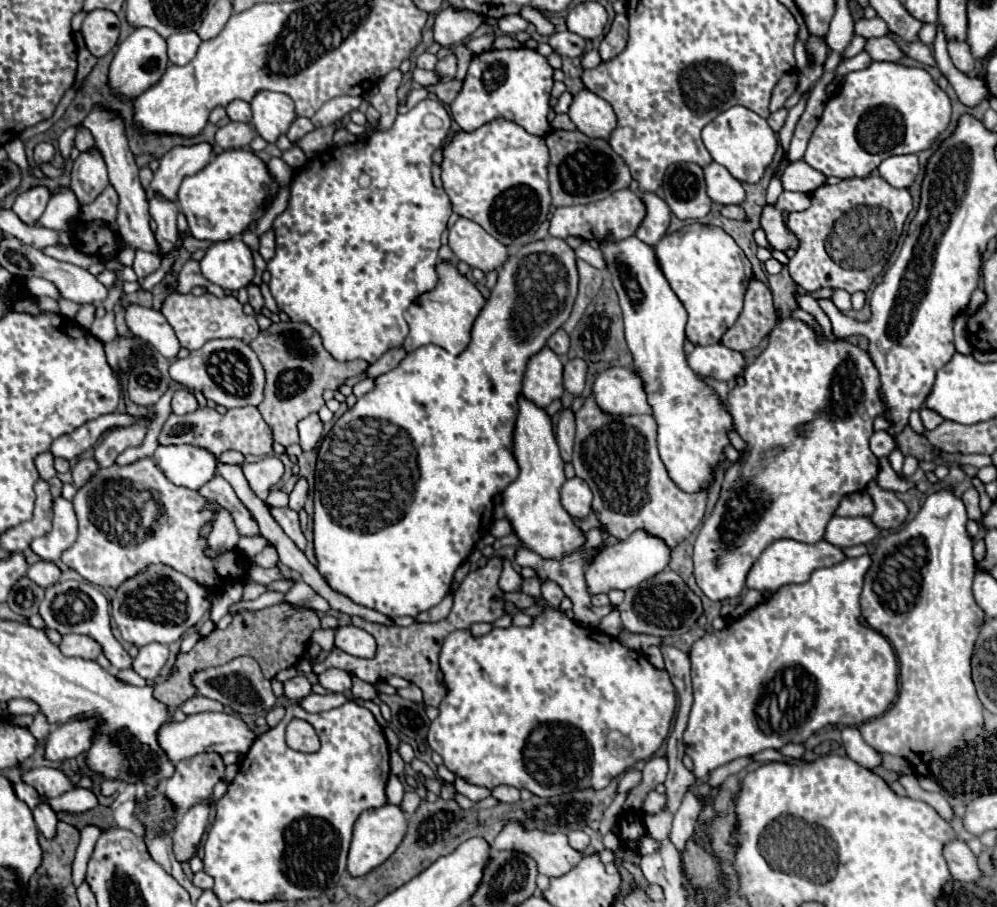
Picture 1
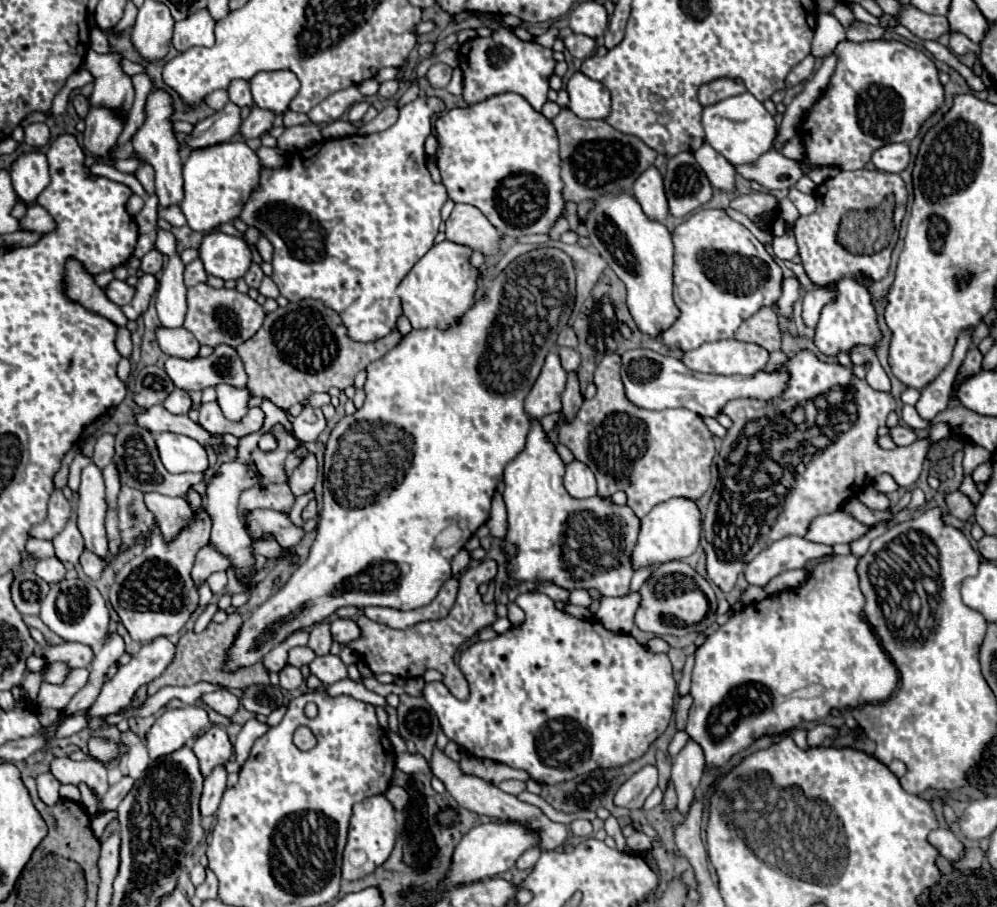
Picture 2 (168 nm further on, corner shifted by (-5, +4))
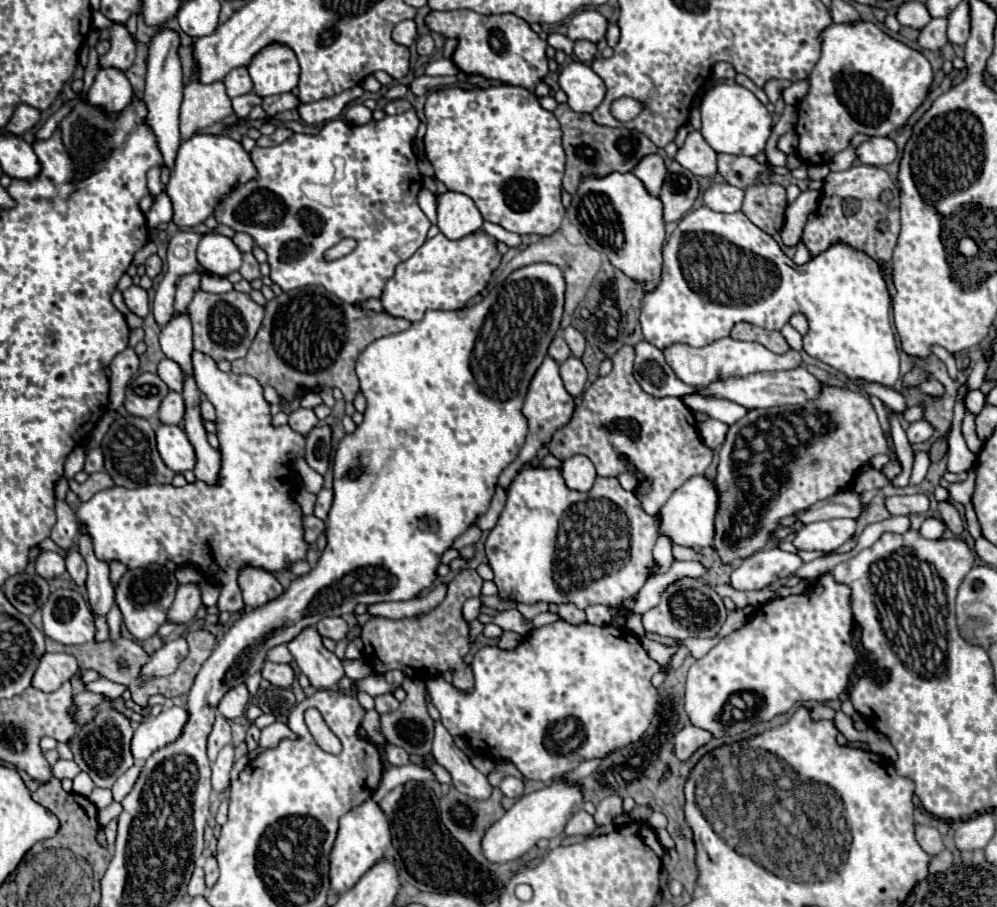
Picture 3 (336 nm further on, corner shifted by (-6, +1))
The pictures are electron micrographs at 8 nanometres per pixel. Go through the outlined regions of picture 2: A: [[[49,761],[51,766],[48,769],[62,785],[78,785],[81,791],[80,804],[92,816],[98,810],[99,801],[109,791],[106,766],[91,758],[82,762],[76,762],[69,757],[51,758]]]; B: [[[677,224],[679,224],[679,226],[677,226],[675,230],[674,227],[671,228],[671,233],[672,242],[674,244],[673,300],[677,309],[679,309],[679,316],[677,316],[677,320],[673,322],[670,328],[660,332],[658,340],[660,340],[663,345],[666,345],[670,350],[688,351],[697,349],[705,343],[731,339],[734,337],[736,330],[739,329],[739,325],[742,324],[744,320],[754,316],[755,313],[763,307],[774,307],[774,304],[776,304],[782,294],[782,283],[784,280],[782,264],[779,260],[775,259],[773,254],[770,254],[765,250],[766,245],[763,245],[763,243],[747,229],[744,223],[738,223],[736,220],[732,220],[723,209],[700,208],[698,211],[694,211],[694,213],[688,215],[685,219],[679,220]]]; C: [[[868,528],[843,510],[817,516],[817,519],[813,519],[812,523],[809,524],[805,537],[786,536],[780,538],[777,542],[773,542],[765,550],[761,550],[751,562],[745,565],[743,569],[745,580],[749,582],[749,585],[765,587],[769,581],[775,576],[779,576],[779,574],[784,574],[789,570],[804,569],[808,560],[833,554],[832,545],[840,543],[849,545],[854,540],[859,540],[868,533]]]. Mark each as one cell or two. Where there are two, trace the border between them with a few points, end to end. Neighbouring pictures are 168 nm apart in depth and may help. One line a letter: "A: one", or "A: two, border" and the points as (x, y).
A: two, border (77, 784), (83, 781), (98, 801)
B: one
C: two, border (804, 537), (810, 541), (825, 543), (831, 547)

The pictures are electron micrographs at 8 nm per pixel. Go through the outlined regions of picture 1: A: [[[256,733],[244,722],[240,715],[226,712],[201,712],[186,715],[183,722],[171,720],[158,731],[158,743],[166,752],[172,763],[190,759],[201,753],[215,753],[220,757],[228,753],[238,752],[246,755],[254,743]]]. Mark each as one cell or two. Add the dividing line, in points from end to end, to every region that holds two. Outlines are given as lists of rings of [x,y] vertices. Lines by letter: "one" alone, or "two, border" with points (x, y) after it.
A: one

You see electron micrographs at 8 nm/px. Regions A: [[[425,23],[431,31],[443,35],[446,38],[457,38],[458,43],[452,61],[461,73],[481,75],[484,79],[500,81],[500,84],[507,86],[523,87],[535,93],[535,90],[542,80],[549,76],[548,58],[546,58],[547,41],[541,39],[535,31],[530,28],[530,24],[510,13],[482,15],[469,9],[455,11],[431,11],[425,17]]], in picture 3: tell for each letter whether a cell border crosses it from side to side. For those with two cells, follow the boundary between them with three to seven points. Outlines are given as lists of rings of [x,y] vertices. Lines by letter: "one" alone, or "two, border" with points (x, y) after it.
A: one

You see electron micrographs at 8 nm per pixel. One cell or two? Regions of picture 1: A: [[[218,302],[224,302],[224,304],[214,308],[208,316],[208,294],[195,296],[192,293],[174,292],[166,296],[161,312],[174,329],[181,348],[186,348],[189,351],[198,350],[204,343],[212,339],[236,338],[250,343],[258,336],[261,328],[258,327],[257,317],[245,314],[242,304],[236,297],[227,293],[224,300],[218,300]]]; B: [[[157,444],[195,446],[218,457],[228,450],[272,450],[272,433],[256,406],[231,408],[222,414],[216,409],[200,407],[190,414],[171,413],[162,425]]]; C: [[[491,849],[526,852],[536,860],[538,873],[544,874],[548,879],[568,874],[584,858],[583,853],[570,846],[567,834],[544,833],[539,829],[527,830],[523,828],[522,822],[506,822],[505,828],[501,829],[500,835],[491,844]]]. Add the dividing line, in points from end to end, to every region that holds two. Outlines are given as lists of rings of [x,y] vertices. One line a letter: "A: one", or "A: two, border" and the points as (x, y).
A: one
B: one
C: one

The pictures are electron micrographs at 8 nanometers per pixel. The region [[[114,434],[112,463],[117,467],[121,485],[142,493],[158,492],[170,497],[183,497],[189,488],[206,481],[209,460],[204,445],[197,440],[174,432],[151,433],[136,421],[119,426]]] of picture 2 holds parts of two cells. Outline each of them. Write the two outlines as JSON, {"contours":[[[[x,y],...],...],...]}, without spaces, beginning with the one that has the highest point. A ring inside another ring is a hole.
{"contours":[[[[136,421],[119,426],[117,434],[114,434],[114,450],[112,463],[117,467],[117,473],[121,485],[135,488],[142,493],[158,492],[170,497],[183,497],[189,488],[193,488],[206,481],[207,474],[182,472],[172,474],[167,471],[161,463],[159,452],[156,446],[156,434],[137,425]]],[[[161,432],[156,434],[156,446],[161,463],[172,474],[209,472],[209,460],[204,445],[189,436]]]]}

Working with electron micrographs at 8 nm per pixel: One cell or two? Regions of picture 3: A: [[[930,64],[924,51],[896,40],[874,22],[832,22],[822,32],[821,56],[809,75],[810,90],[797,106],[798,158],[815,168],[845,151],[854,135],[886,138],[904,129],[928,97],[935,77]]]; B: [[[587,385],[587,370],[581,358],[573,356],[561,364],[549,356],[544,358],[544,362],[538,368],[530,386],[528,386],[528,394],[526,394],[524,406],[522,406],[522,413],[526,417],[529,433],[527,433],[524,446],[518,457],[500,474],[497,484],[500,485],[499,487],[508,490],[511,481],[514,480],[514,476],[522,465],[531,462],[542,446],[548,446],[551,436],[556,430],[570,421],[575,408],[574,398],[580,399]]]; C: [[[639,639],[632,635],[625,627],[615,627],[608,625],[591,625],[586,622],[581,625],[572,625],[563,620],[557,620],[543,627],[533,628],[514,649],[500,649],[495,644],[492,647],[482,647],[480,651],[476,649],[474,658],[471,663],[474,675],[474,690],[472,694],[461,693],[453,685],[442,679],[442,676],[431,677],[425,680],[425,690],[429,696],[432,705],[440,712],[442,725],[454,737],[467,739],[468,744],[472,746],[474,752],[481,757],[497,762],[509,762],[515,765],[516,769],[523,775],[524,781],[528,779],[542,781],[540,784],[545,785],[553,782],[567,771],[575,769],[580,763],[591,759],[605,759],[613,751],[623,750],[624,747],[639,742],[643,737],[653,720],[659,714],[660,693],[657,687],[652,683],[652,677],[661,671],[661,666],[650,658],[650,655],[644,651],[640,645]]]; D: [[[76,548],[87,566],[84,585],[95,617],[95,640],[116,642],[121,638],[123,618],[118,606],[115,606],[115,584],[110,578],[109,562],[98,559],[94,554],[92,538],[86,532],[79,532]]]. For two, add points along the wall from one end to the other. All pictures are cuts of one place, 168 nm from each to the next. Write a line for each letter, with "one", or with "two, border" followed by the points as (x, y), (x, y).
A: one
B: two, border (560, 364), (559, 375), (561, 381), (565, 390), (573, 398)
C: one
D: two, border (114, 606), (105, 614), (108, 639)

